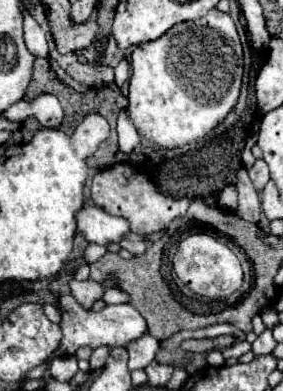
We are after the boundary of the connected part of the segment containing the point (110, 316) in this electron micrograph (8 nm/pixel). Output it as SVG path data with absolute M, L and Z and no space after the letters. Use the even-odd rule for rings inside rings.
M61 295L59 297L59 311L63 315L61 329L63 329L63 341L61 347L65 347L65 355L75 355L77 347L89 345L89 347L125 347L129 341L139 339L147 331L147 323L141 317L141 313L133 305L107 305L101 311L85 311L73 295Z

